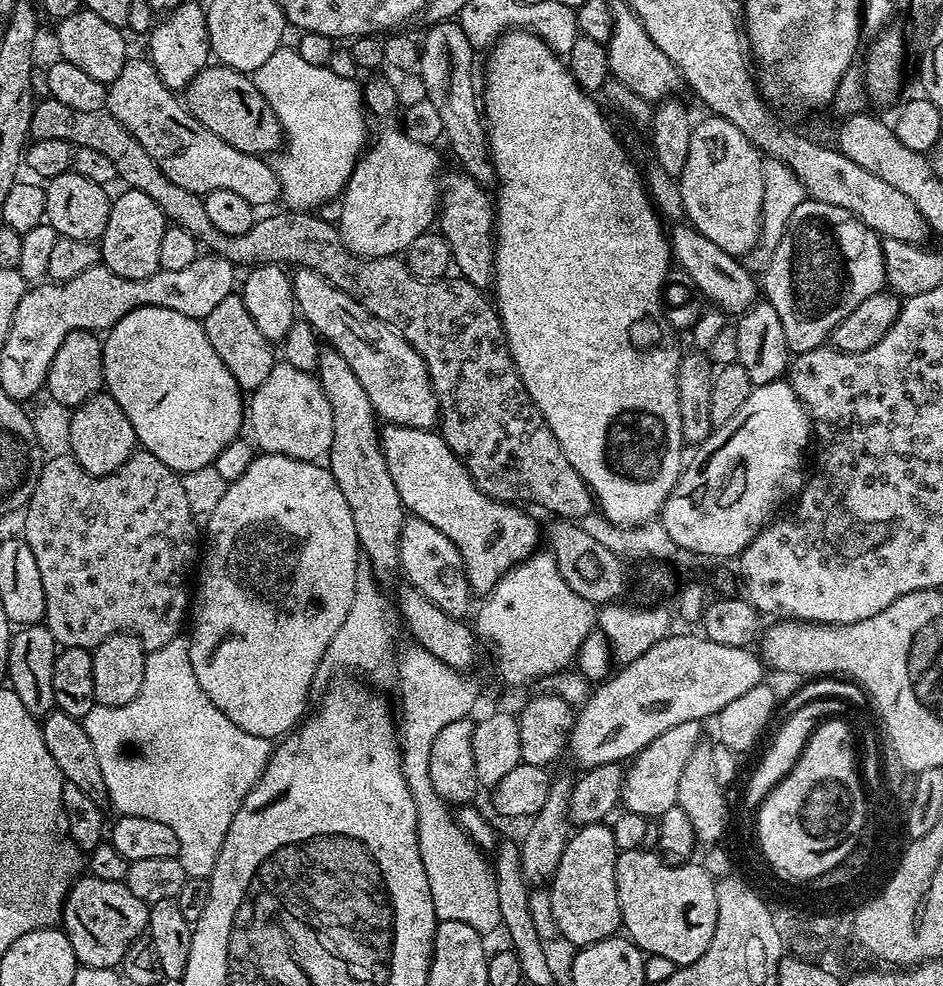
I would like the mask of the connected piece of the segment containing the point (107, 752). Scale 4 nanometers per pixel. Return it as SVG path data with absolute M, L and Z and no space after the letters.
M183 635L175 636L166 646L158 650L148 652L146 655L146 674L142 674L142 690L138 690L138 698L133 698L126 702L126 706L102 706L95 704L90 710L90 714L82 717L82 723L86 734L90 734L90 743L94 746L94 751L98 757L98 762L102 769L102 779L106 782L108 791L108 803L115 811L122 816L133 816L134 818L151 818L154 822L162 822L174 830L178 838L180 847L179 860L186 870L189 878L208 878L211 877L214 866L218 862L218 854L222 850L222 842L226 838L226 830L230 830L230 822L234 822L234 814L238 814L238 806L250 794L250 790L258 782L258 778L266 770L268 759L272 757L274 747L273 741L266 738L258 738L258 734L246 734L242 726L234 726L210 698L206 698L206 690L198 686L198 678L194 678L194 666L190 666L190 650L188 641Z

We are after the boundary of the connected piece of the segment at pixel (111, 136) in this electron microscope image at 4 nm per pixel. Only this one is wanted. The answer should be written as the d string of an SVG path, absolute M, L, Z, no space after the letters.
M44 98L35 105L33 110L32 126L30 133L32 140L65 140L67 144L76 148L85 148L86 150L98 150L100 153L112 163L117 177L121 181L125 180L128 188L138 190L142 194L150 194L150 198L154 198L154 202L158 202L158 206L164 211L165 217L175 227L186 230L189 234L194 234L201 246L209 253L226 258L226 262L235 264L241 269L247 270L257 264L279 264L281 266L299 266L301 268L309 268L310 271L316 272L322 278L326 279L338 290L344 291L350 298L356 299L363 307L372 315L376 315L382 322L388 324L394 331L401 335L418 352L425 363L426 370L429 372L429 380L432 383L434 394L437 396L437 406L439 408L438 431L443 436L446 446L450 446L450 450L454 450L454 454L462 462L462 466L466 466L468 473L472 475L472 481L478 486L480 492L485 492L490 498L495 500L503 500L505 502L523 502L525 505L537 504L540 508L545 508L548 512L556 512L555 514L561 520L583 521L583 516L588 516L594 512L594 497L592 490L582 478L582 474L578 474L578 470L574 470L574 466L570 466L570 458L566 458L566 454L562 454L562 446L558 446L558 438L554 438L554 430L550 430L550 426L546 422L546 418L542 418L542 414L538 410L538 406L534 406L534 402L530 398L530 394L526 390L526 386L522 382L522 378L518 374L518 370L512 361L512 355L508 349L508 343L504 337L504 327L500 321L500 313L496 311L493 301L484 297L485 293L474 287L468 280L463 278L445 278L442 280L420 280L414 274L410 274L407 270L400 272L376 272L376 264L378 264L375 256L356 256L349 248L344 247L340 240L340 229L333 221L324 220L318 214L312 216L308 212L276 212L273 216L264 216L257 219L250 226L250 230L246 230L246 234L222 234L218 230L218 226L214 226L214 222L210 222L209 216L206 214L203 203L198 199L197 193L190 190L182 190L182 186L174 186L174 182L170 182L170 178L166 178L166 174L162 174L162 170L158 170L158 162L154 162L154 158L150 158L150 154L146 154L146 149L142 147L142 142L138 142L138 138L134 138L134 134L130 134L130 130L126 130L126 126L122 126L122 122L118 122L118 118L114 118L109 112L95 112L94 110L74 110L70 106L66 106L62 102L51 98Z

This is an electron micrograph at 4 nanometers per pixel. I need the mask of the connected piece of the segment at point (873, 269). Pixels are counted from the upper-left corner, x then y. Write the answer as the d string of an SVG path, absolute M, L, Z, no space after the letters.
M806 198L802 201L798 206L798 210L794 210L794 214L790 214L790 222L786 226L786 234L782 238L782 242L778 242L772 259L767 261L765 268L768 269L764 272L764 280L762 276L762 292L763 295L764 292L768 295L765 296L767 303L772 304L774 310L778 310L778 318L782 321L782 331L786 334L788 351L792 354L799 354L806 350L814 350L821 347L831 337L834 326L838 326L838 322L842 322L842 318L846 318L846 314L850 314L850 310L854 310L854 306L858 306L858 302L866 302L866 298L870 298L870 294L881 291L886 284L881 237L876 235L873 228L867 228L857 216L852 216L850 210L846 210L842 206L830 206L830 202L818 202L811 198Z

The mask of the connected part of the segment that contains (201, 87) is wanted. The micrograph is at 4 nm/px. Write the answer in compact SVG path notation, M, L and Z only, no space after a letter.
M219 62L209 63L207 68L203 68L197 74L194 82L190 82L190 86L184 89L182 100L188 113L194 119L202 122L202 126L206 126L206 130L210 130L210 134L218 134L218 138L222 138L222 142L230 142L230 146L234 146L234 150L242 150L251 156L264 158L269 155L267 152L276 152L285 143L283 126L278 122L270 102L266 102L262 90L258 90L258 86L253 82L249 73L226 68Z

